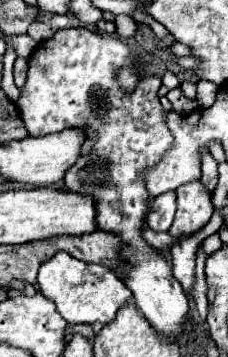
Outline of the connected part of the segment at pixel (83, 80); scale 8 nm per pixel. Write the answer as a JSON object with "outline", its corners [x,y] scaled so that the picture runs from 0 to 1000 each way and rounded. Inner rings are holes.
{"outline":[[[368,76],[342,81],[263,81],[237,104],[184,115],[123,165],[123,210],[105,244],[88,244],[88,266],[70,294],[96,339],[132,381],[197,381],[211,373],[254,373],[281,361],[360,361],[377,389],[351,417],[351,440],[333,457],[281,485],[281,535],[342,541],[412,557],[421,591],[421,636],[430,647],[491,653],[526,664],[535,692],[518,703],[535,725],[535,770],[526,782],[579,815],[579,838],[623,871],[623,882],[684,916],[693,938],[719,955],[781,955],[798,933],[798,894],[825,871],[825,838],[789,804],[789,793],[754,770],[746,731],[658,681],[632,675],[632,602],[649,585],[649,529],[640,529],[640,485],[702,457],[702,445],[737,429],[763,401],[763,378],[737,361],[719,300],[693,283],[693,249],[711,238],[693,210],[623,204],[605,238],[579,255],[544,255],[518,232],[518,193],[570,188],[596,193],[632,171],[605,160],[535,109],[491,98],[447,98]]]}

